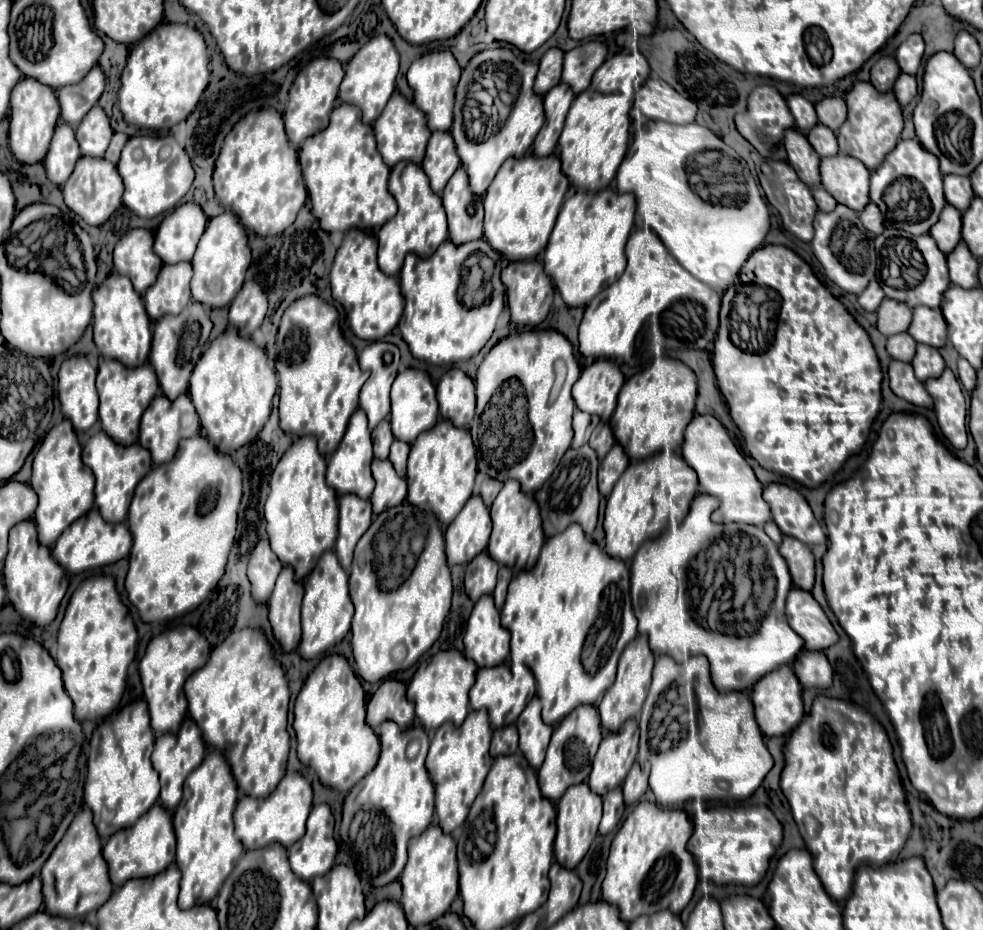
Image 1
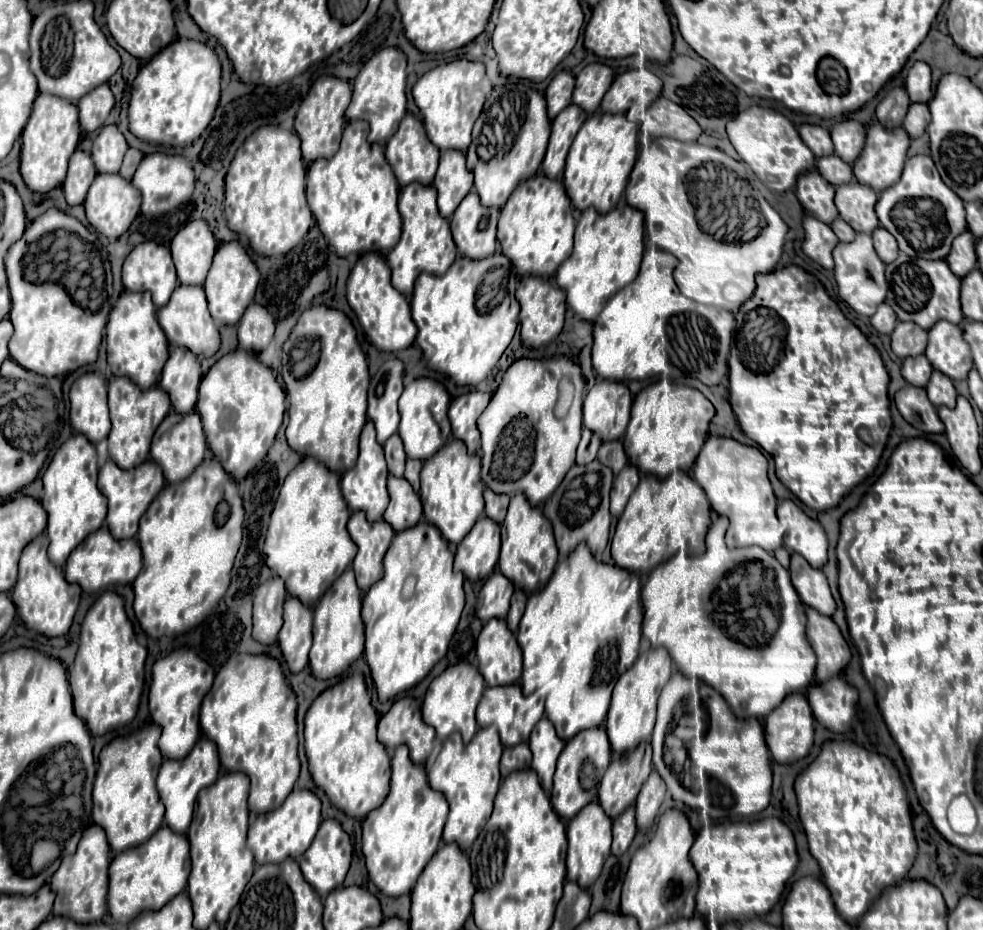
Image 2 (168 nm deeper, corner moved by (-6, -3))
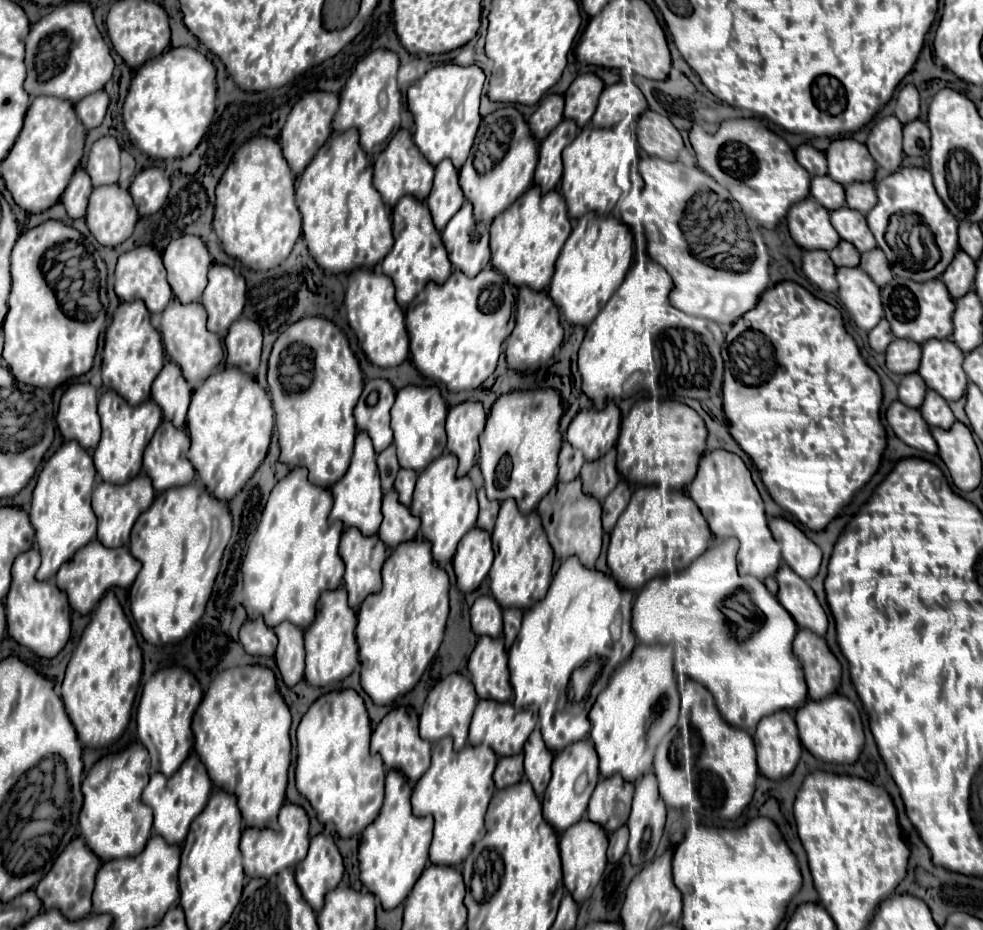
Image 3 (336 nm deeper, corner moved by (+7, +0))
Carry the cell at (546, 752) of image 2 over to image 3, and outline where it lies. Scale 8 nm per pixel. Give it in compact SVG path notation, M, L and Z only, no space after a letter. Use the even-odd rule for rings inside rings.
M539 726L527 738L527 742L523 746L523 754L525 754L525 776L533 784L535 794L539 798L543 798L543 792L545 792L545 788L549 784L549 776L551 776L553 752L541 740Z

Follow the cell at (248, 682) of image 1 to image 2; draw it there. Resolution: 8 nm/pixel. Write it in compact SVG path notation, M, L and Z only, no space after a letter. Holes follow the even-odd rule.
M232 655L222 669L218 671L212 689L206 693L200 709L200 727L204 735L216 745L220 765L232 773L242 771L250 777L250 811L254 815L264 815L280 807L294 789L294 783L300 773L298 761L298 735L296 735L296 695L286 683L282 667L276 659L268 655Z

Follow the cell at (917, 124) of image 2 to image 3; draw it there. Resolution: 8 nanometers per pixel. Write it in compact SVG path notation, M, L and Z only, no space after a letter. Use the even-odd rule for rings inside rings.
M921 120L903 124L903 150L911 156L925 156L929 150L929 128Z

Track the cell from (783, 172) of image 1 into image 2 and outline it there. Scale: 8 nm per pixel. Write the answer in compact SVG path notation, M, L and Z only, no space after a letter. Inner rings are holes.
M804 215L804 231L806 237L802 243L802 251L818 265L832 271L834 269L832 251L838 245L838 237L834 235L834 231L810 215Z

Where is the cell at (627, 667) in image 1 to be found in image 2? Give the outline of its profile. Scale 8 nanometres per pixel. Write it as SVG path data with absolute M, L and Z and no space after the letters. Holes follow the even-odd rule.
M660 647L660 649L644 649L636 659L636 663L618 679L612 693L612 705L606 717L606 733L612 751L616 755L626 755L626 751L634 751L638 743L650 741L656 723L658 697L662 687L668 683L670 675L672 675L672 659L668 651Z

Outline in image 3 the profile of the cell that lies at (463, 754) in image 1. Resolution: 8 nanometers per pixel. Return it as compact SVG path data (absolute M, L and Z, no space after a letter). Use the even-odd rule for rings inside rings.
M451 738L439 740L433 744L431 766L417 780L411 796L415 814L431 814L435 818L433 842L429 847L429 858L433 864L455 866L465 860L471 852L473 844L481 840L485 834L483 818L485 808L495 792L493 784L493 768L497 764L497 754L487 744L471 746L467 744L463 750L455 752Z

